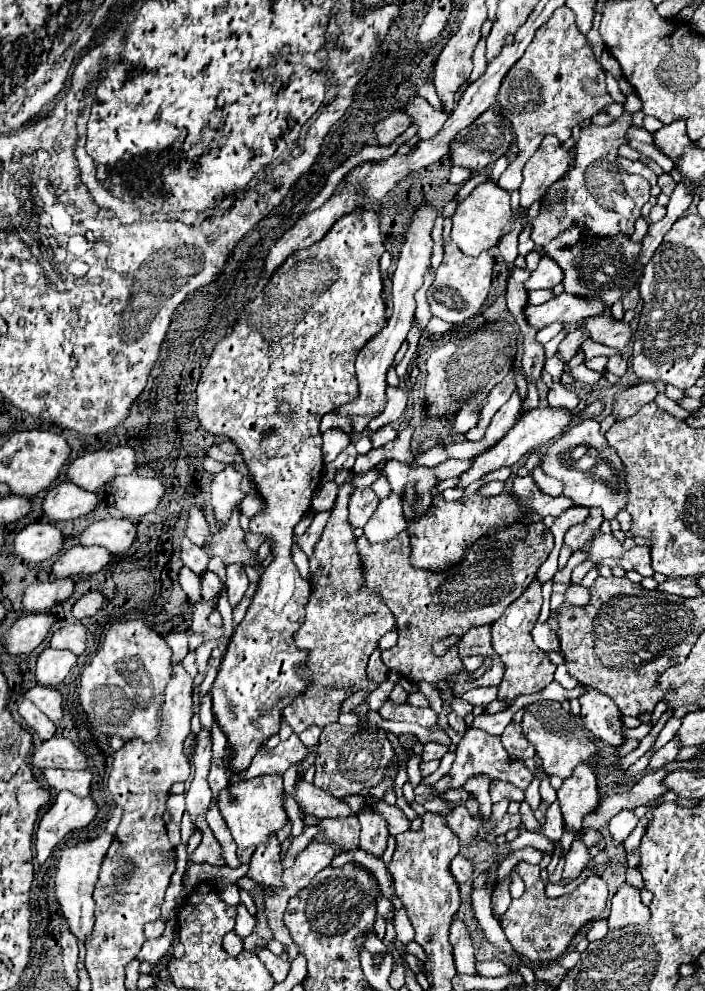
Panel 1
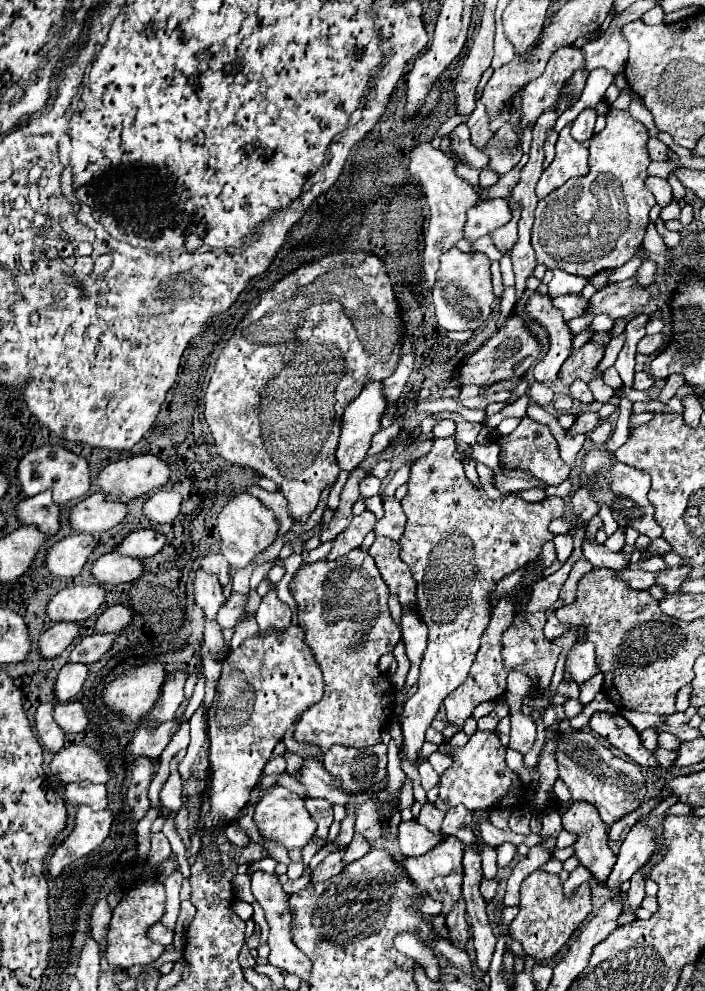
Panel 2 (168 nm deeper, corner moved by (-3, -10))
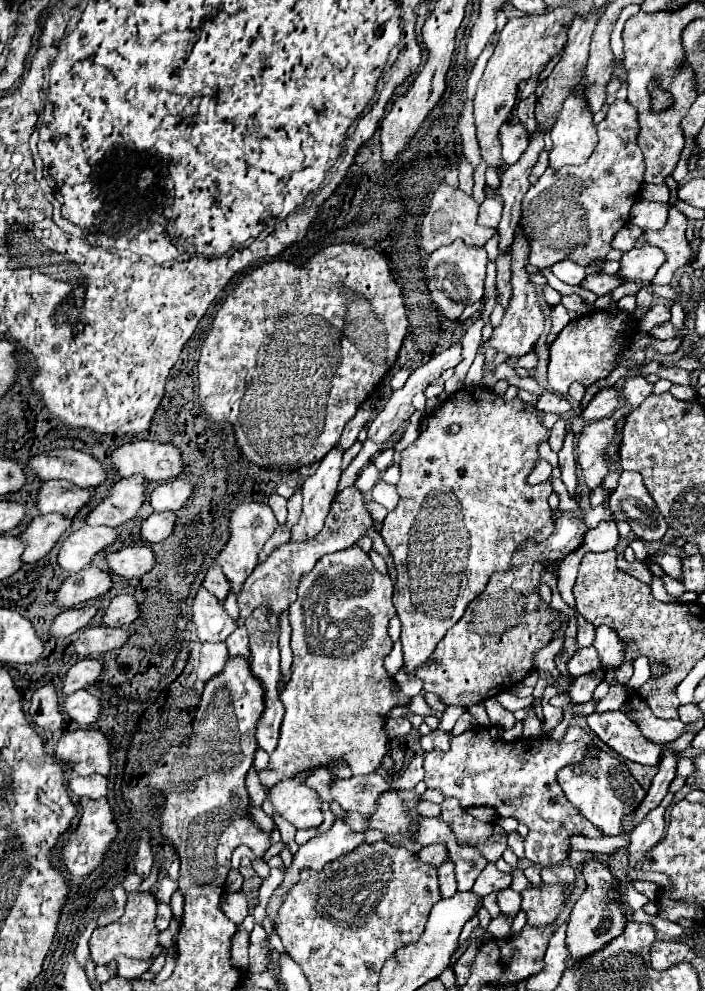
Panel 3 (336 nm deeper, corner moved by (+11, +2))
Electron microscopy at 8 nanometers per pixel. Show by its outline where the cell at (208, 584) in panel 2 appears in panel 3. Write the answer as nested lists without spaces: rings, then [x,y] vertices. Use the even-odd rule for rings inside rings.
[[[202,588],[194,598],[194,624],[200,642],[224,642],[236,630],[236,624],[218,598],[214,598],[206,588]]]

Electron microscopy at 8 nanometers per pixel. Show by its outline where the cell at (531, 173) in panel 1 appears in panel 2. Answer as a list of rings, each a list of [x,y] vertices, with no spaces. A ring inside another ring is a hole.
[[[568,124],[560,132],[554,162],[542,172],[536,184],[536,196],[546,198],[566,180],[582,176],[586,172],[588,172],[588,148],[584,144],[576,144],[576,140],[570,136],[570,124]]]

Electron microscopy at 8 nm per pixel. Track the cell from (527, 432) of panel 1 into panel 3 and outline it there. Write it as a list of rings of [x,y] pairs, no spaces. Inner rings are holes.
[[[604,388],[602,392],[598,392],[590,406],[580,414],[584,420],[588,422],[594,422],[594,420],[602,420],[602,418],[608,418],[614,414],[614,410],[618,408],[620,404],[620,394],[618,394],[618,388]]]

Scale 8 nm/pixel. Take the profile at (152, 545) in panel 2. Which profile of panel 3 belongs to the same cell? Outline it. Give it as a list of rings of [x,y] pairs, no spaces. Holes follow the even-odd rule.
[[[154,512],[144,524],[142,524],[142,538],[148,542],[162,542],[174,532],[176,526],[176,514],[174,512]]]

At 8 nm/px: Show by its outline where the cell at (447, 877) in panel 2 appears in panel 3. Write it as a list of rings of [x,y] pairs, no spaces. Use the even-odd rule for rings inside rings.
[[[432,844],[432,846],[426,846],[418,852],[418,858],[422,862],[432,864],[432,866],[440,866],[446,860],[446,856],[448,856],[448,850],[442,844]]]

